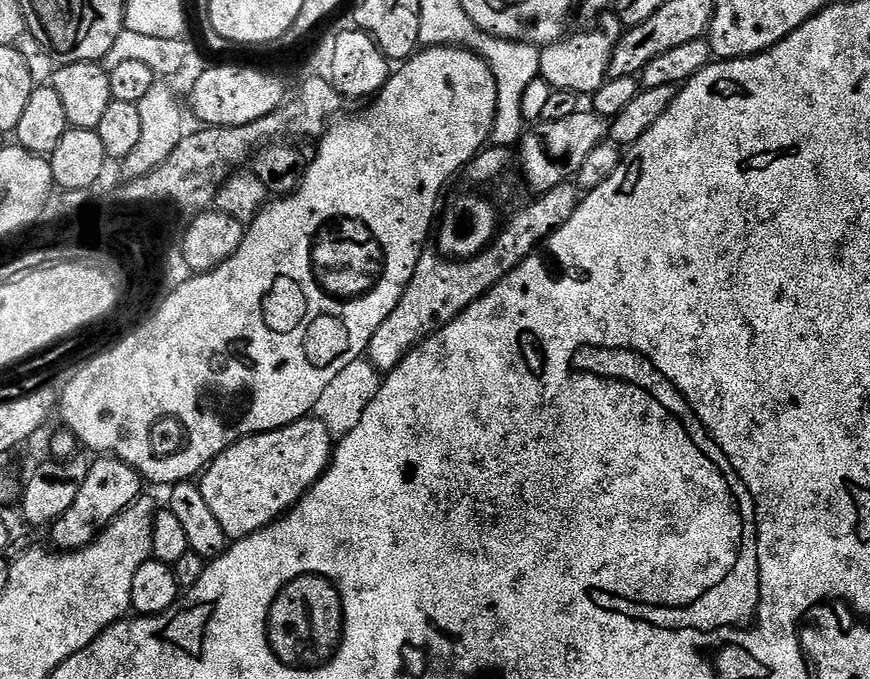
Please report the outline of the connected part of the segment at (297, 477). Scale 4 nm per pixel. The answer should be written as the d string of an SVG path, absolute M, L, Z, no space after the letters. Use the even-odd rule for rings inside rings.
M315 418L296 420L273 432L257 432L234 442L199 477L206 498L225 537L235 542L262 530L293 508L318 482L332 461L334 437Z

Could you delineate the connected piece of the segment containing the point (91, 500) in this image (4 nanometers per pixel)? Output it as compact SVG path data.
M104 454L93 459L88 465L86 482L82 482L82 490L78 490L78 498L74 498L74 506L70 506L70 510L66 510L66 514L59 516L56 523L51 525L52 540L56 543L53 545L65 552L74 552L93 544L114 522L114 518L118 518L118 514L122 514L140 499L140 484L140 473L115 456Z

